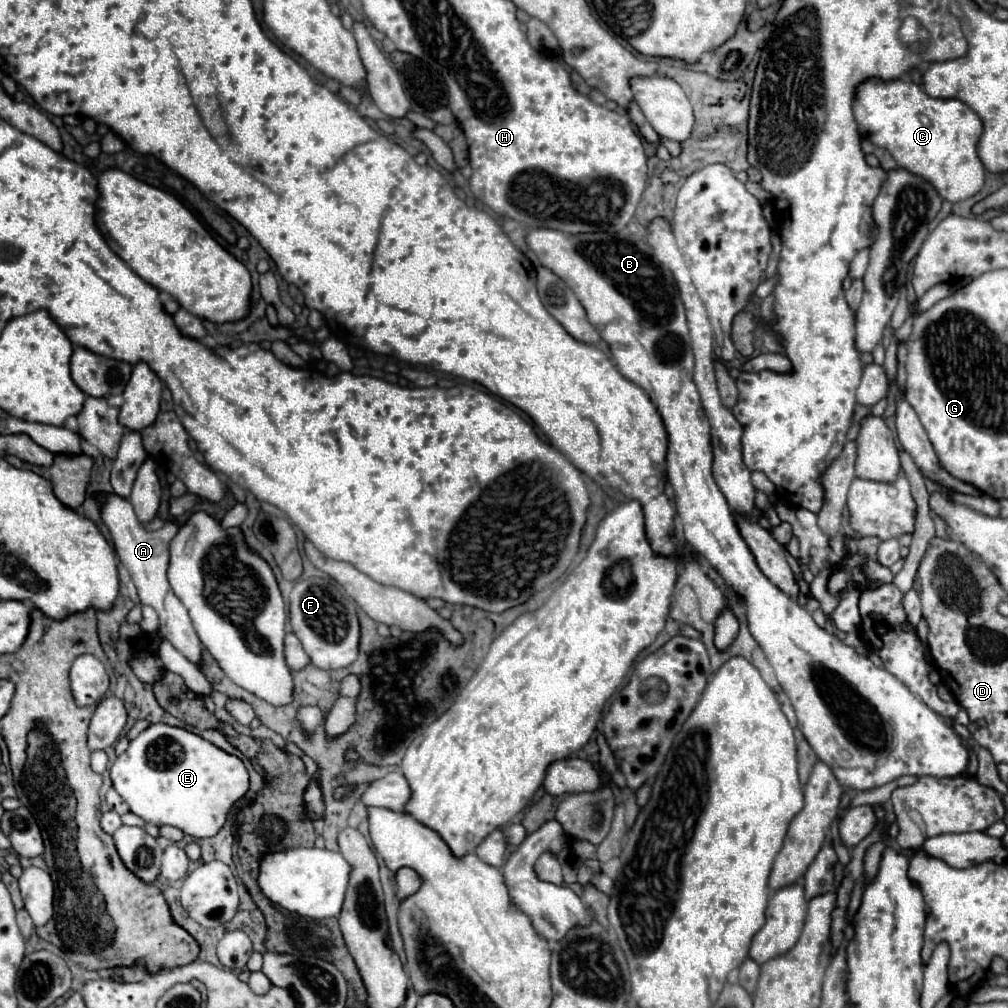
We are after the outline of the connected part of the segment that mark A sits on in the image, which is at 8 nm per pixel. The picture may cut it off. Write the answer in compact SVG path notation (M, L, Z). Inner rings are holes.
M103 493L101 497L101 519L107 525L115 553L121 561L121 565L131 573L131 579L139 591L139 599L143 605L151 605L159 615L159 635L165 637L179 653L183 653L191 663L201 665L201 641L191 625L189 613L185 605L177 599L173 593L169 581L167 581L167 569L169 569L169 543L177 533L177 525L167 521L163 529L159 531L147 531L141 527L139 519L135 517L135 511L129 503L129 499L119 497L115 493Z

